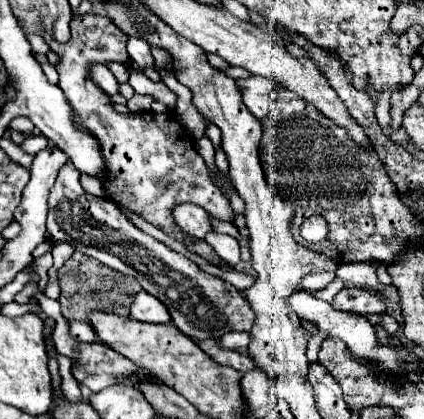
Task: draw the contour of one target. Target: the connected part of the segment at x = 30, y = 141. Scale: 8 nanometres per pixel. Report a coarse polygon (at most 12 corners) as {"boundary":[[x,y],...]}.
{"boundary":[[43,135],[31,136],[19,146],[27,153],[35,154],[42,148]]}

